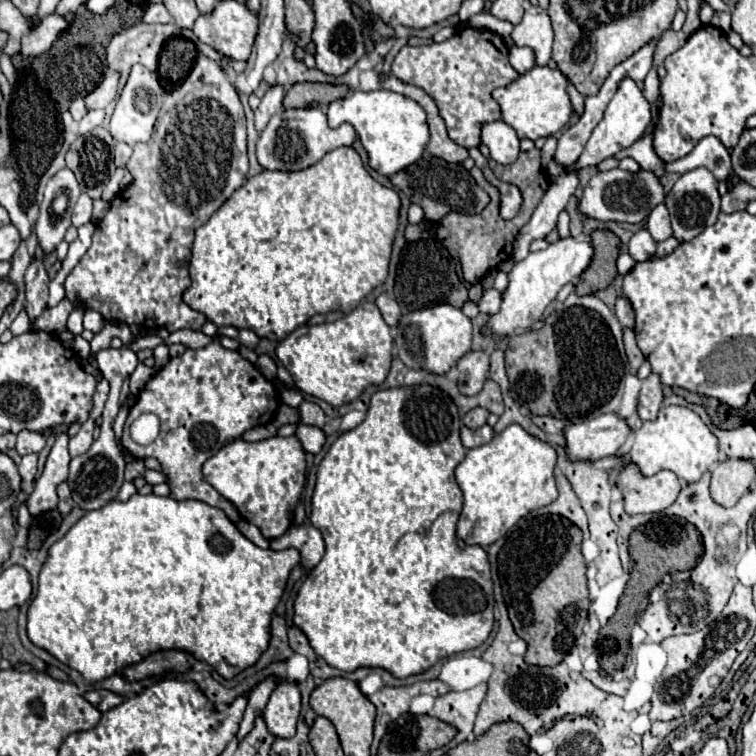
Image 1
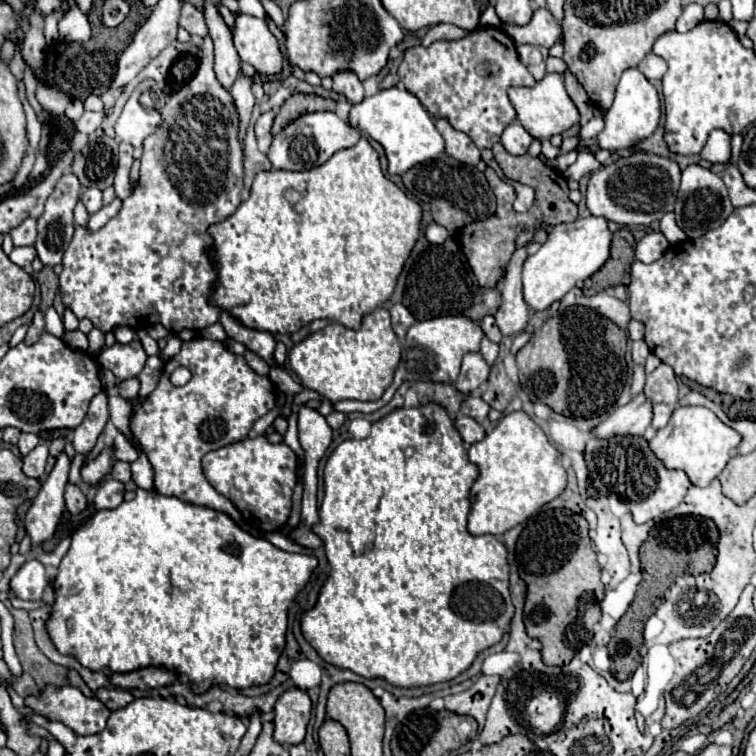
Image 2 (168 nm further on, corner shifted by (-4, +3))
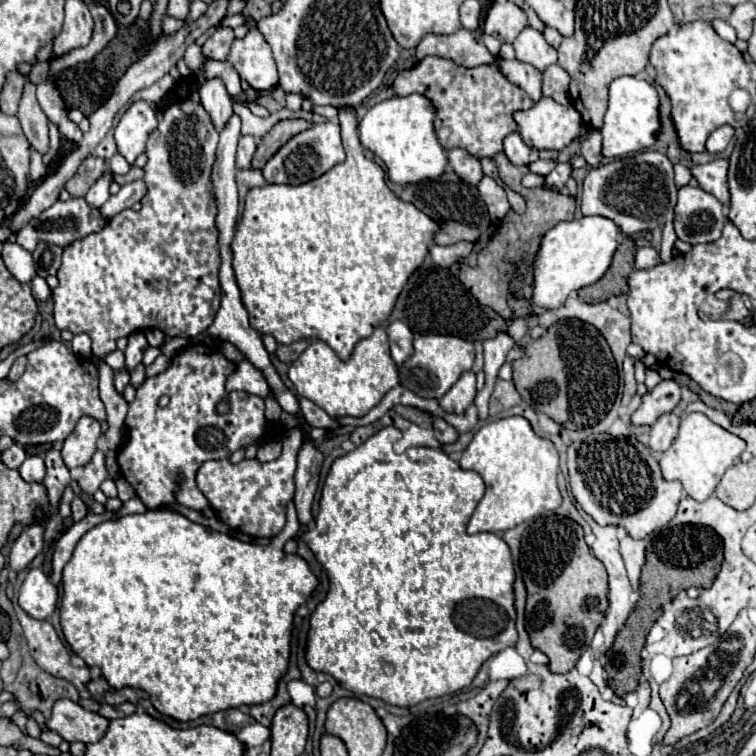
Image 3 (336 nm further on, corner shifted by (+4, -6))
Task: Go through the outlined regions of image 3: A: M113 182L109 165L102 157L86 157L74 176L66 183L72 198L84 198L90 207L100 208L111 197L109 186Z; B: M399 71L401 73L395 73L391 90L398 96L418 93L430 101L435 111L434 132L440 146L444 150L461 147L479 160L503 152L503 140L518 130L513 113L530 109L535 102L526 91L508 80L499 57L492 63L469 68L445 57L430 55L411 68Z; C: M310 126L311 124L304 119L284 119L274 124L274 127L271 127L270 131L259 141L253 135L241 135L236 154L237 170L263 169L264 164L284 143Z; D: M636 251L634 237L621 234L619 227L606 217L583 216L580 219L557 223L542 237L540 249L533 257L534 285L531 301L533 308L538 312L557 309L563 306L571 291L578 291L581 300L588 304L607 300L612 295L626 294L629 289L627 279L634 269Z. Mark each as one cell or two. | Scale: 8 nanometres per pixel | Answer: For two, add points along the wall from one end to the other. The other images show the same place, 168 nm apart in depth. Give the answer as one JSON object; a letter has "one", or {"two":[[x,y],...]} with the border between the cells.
{"A":{"two":[[109,173],[102,176],[85,193],[84,197]]},"B":"one","C":{"two":[[258,141],[250,161],[251,167]]},"D":{"two":[[624,236],[618,242],[610,264],[603,275],[596,282],[577,290]]}}

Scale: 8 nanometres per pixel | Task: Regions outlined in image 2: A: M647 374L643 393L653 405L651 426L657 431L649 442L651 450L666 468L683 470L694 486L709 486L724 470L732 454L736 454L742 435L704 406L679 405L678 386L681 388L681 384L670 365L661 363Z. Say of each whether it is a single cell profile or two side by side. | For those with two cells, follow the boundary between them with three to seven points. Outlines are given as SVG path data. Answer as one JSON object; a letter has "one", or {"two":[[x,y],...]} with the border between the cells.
{"A":{"two":[[679,405],[670,414],[666,425],[657,431]]}}

